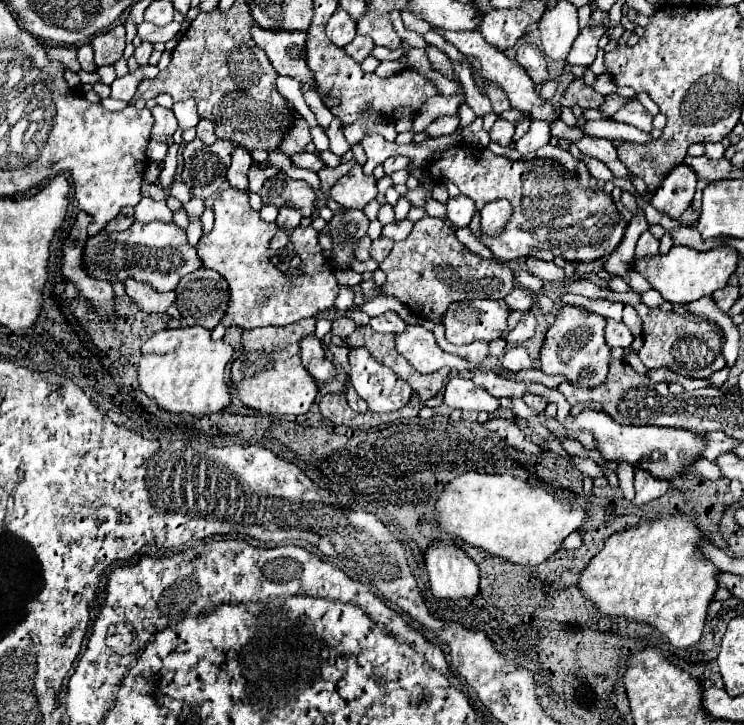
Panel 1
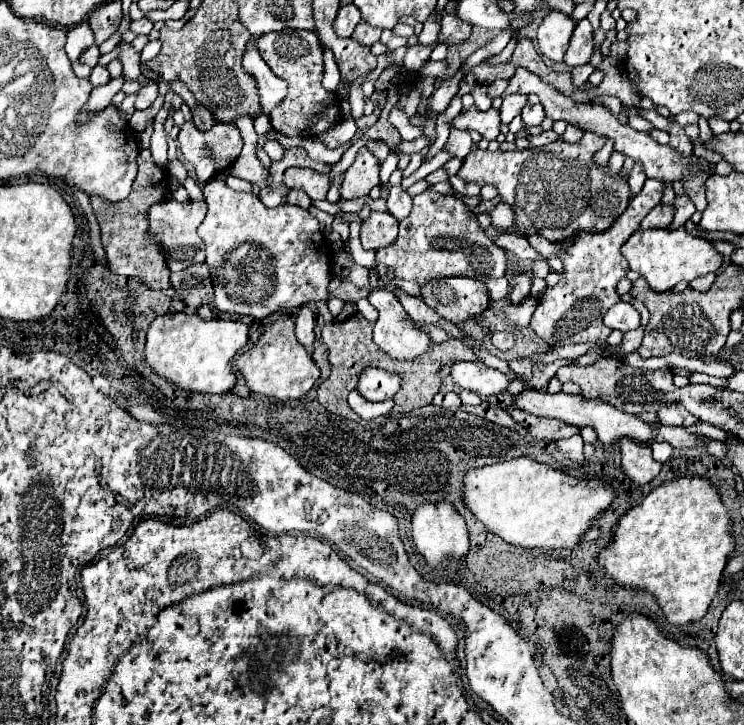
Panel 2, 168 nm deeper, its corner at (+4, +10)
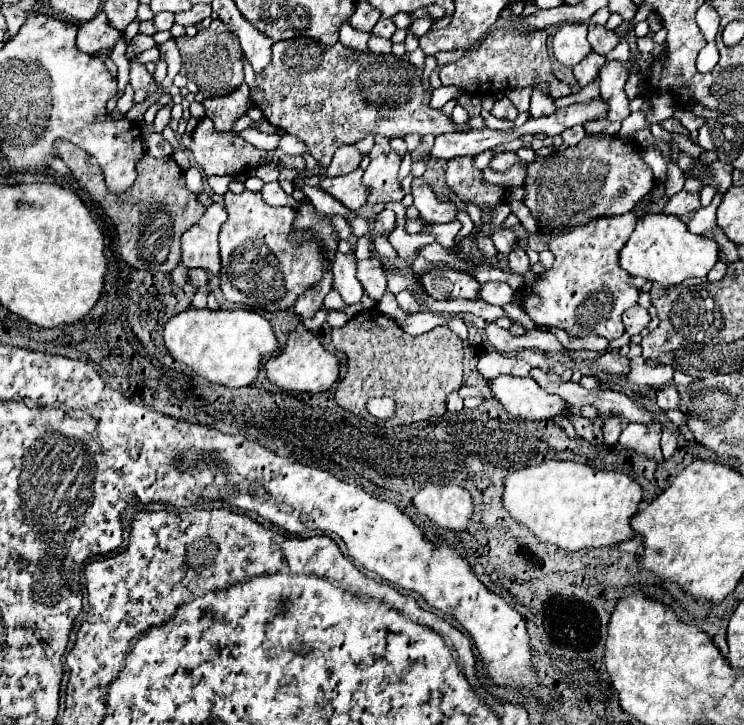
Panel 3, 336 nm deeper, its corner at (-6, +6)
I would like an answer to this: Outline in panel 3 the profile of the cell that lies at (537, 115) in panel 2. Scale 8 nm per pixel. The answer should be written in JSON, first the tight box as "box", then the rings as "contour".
{"box":[530,88,556,118],"contour":[[[534,88],[530,94],[530,114],[532,118],[540,118],[540,116],[550,116],[554,114],[556,106],[554,106],[554,98],[542,90],[542,88]]]}

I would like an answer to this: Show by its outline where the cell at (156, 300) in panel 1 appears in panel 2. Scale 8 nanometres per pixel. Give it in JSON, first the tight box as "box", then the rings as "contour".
{"box":[90,150,170,290],"contour":[[[142,150],[138,154],[138,176],[134,180],[132,194],[126,200],[112,204],[112,202],[102,200],[98,196],[90,198],[96,218],[98,218],[98,224],[100,224],[100,230],[102,230],[102,246],[106,250],[110,270],[120,276],[140,278],[152,290],[170,288],[170,270],[166,270],[166,260],[162,256],[162,250],[158,248],[158,244],[154,244],[154,240],[146,238],[146,228],[148,228],[146,212],[148,212],[150,204],[162,202],[164,196],[168,194],[168,182],[166,182],[168,178],[166,176],[168,176],[166,170],[158,168],[152,162],[150,150]]]}

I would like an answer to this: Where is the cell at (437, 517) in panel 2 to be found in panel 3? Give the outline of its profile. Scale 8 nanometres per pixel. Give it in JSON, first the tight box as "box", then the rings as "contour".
{"box":[412,484,472,530],"contour":[[[422,484],[412,502],[440,528],[466,530],[472,516],[470,492],[456,484]]]}

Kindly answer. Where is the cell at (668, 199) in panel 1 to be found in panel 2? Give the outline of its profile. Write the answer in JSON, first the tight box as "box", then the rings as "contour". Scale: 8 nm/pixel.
{"box":[530,178,670,348],"contour":[[[648,178],[640,194],[636,194],[630,200],[622,218],[618,218],[602,234],[580,232],[574,238],[574,244],[568,248],[568,252],[560,256],[564,262],[560,282],[554,288],[548,288],[544,296],[538,300],[538,308],[532,314],[532,322],[530,322],[532,330],[550,348],[562,348],[566,344],[594,344],[594,342],[604,342],[608,338],[612,330],[602,324],[602,318],[608,312],[608,308],[612,308],[620,300],[616,292],[616,284],[620,278],[626,276],[628,270],[626,258],[622,256],[620,248],[634,234],[642,218],[656,204],[660,204],[666,186],[670,186],[670,182]]]}

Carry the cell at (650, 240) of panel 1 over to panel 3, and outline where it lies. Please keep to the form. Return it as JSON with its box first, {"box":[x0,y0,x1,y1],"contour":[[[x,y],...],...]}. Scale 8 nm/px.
{"box":[664,192,700,218],"contour":[[[678,192],[672,198],[668,198],[666,206],[664,206],[664,214],[676,214],[680,218],[696,212],[700,208],[700,192]]]}

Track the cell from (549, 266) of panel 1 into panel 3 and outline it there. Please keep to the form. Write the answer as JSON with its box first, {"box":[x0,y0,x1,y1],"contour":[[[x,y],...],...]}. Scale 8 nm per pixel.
{"box":[490,228,516,256],"contour":[[[496,228],[496,230],[490,234],[490,238],[492,238],[496,250],[498,250],[500,254],[504,254],[504,256],[510,252],[512,240],[516,240],[516,236],[514,236],[514,232],[512,232],[510,228]]]}

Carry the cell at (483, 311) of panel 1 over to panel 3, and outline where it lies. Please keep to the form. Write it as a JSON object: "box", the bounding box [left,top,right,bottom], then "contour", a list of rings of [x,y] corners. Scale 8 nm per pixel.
{"box":[418,266,480,300],"contour":[[[434,266],[430,270],[424,270],[418,282],[424,288],[424,292],[436,300],[440,298],[448,300],[448,298],[458,298],[458,296],[476,300],[478,290],[480,290],[480,284],[474,276],[448,268],[448,266]]]}

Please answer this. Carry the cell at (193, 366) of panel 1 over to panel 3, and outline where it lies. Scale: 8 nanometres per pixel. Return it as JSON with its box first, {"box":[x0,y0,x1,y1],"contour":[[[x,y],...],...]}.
{"box":[164,308,278,388],"contour":[[[188,308],[172,316],[164,326],[164,342],[174,360],[186,364],[208,382],[228,388],[248,386],[256,380],[262,358],[278,350],[272,324],[250,310],[196,310]]]}

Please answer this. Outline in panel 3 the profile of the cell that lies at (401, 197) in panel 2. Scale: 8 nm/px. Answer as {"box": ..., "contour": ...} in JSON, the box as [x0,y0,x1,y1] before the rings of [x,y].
{"box":[412,176,456,222],"contour":[[[420,176],[414,178],[412,182],[412,196],[414,196],[414,206],[418,208],[420,216],[426,222],[454,222],[456,220],[456,204],[454,202],[440,202],[436,198],[436,192],[432,190],[432,186]]]}

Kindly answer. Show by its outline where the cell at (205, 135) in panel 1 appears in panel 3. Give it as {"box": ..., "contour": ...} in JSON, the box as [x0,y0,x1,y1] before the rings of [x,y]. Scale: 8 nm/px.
{"box":[202,82,252,132],"contour":[[[242,82],[240,88],[236,88],[228,96],[206,98],[202,104],[206,108],[206,116],[216,124],[218,132],[231,131],[234,123],[252,106],[250,88],[246,82]]]}

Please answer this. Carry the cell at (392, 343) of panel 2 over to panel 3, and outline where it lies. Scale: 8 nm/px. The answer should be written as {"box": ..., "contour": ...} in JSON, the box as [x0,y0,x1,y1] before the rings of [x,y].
{"box":[356,260,386,300],"contour":[[[356,260],[356,278],[372,300],[380,300],[386,288],[386,274],[380,260]]]}

